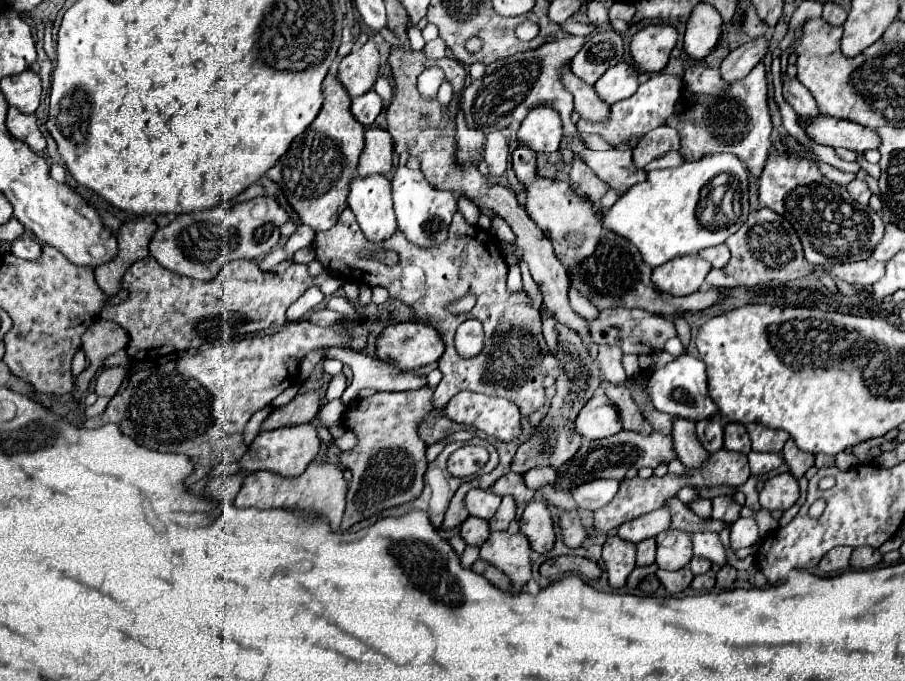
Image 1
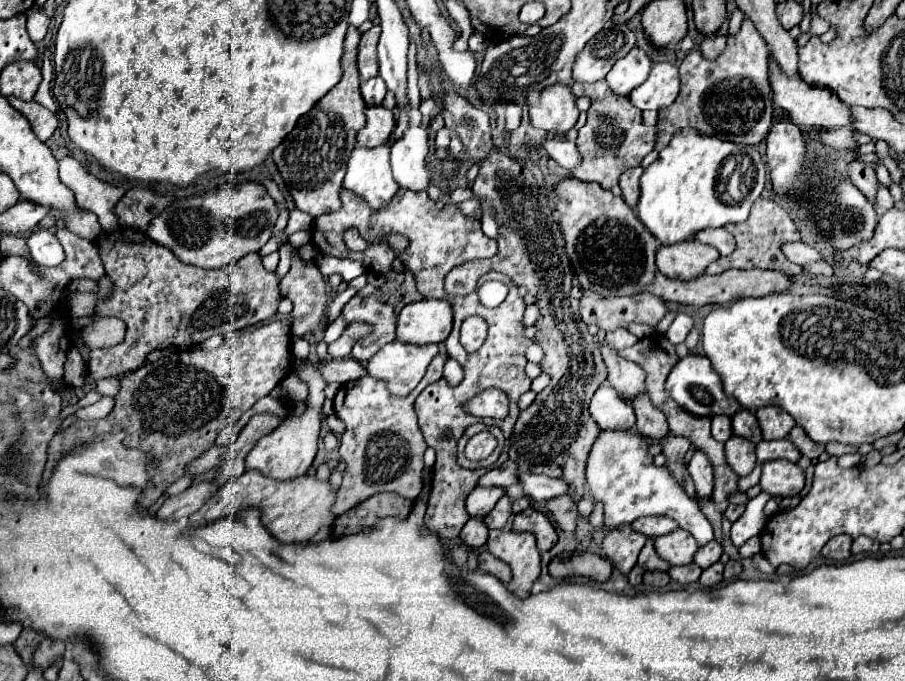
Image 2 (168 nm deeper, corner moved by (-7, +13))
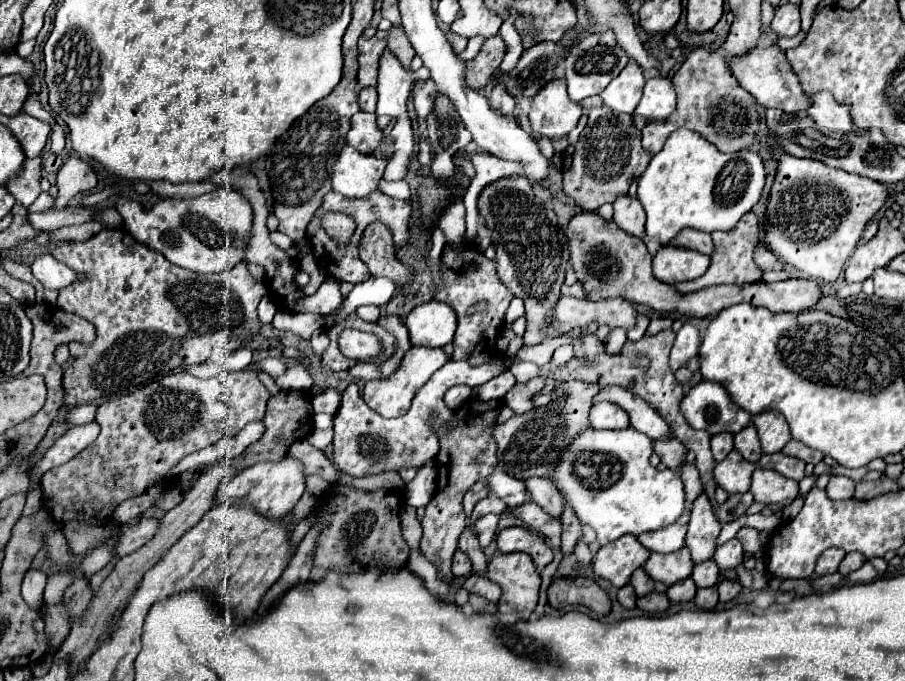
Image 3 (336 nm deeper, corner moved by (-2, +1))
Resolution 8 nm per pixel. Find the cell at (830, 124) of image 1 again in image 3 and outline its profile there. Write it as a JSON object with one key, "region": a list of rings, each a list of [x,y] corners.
{"region":[[[774,44],[774,46],[766,46],[766,48],[752,48],[746,54],[740,56],[732,56],[728,58],[728,66],[734,74],[734,78],[740,82],[740,86],[744,90],[748,90],[756,102],[764,108],[780,108],[786,114],[798,114],[804,112],[808,108],[808,96],[802,92],[800,82],[796,78],[796,74],[792,74],[792,68],[784,56],[784,52]]]}

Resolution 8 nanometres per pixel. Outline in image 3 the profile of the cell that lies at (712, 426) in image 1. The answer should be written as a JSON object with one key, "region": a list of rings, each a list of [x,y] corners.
{"region":[[[722,432],[722,434],[716,434],[712,436],[710,440],[710,446],[712,446],[712,454],[714,454],[714,460],[720,462],[724,456],[728,456],[734,448],[734,436],[728,434],[728,432]]]}

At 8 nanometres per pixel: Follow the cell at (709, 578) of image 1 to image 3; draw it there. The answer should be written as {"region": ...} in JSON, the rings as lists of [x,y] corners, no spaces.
{"region":[[[712,586],[712,588],[698,588],[694,602],[696,602],[696,606],[700,610],[716,608],[716,604],[718,604],[718,590],[716,590],[716,586]]]}

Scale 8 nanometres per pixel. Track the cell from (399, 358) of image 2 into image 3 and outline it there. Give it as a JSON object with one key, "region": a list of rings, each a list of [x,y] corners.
{"region":[[[414,346],[406,358],[402,360],[400,368],[396,374],[392,374],[390,378],[384,380],[376,380],[376,382],[366,382],[364,384],[364,402],[378,412],[384,418],[398,418],[402,414],[408,412],[412,398],[416,396],[416,390],[428,382],[428,378],[440,370],[440,366],[444,366],[444,362],[448,362],[448,354],[442,348],[422,348],[422,346]]]}

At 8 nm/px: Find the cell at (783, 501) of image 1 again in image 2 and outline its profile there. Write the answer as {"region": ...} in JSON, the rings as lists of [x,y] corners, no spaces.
{"region":[[[771,460],[763,464],[761,488],[771,496],[797,496],[805,486],[805,472],[787,460]]]}

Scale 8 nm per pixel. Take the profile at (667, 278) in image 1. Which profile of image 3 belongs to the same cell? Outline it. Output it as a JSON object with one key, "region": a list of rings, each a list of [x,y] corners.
{"region":[[[662,246],[652,260],[654,276],[664,284],[696,280],[708,270],[708,264],[710,264],[708,256],[678,246]]]}

